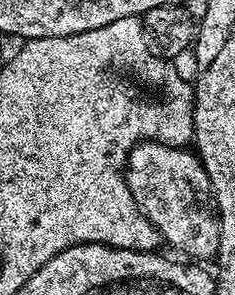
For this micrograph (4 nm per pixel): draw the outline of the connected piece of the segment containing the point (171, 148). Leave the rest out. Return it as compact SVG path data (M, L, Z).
M141 141L126 156L124 172L142 214L158 228L158 234L167 246L175 245L190 259L217 258L218 219L210 192L210 180L197 152L159 141Z

